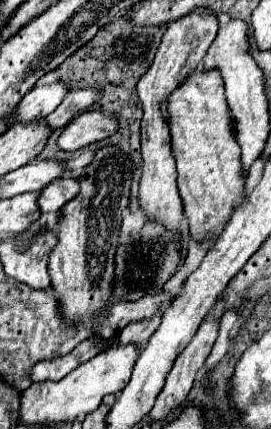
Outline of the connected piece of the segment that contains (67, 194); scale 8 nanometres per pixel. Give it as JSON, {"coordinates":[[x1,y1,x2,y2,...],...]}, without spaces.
{"coordinates":[[58,178,40,190,38,206,40,212,58,212,68,200,72,200,80,192,78,180,74,178]]}

